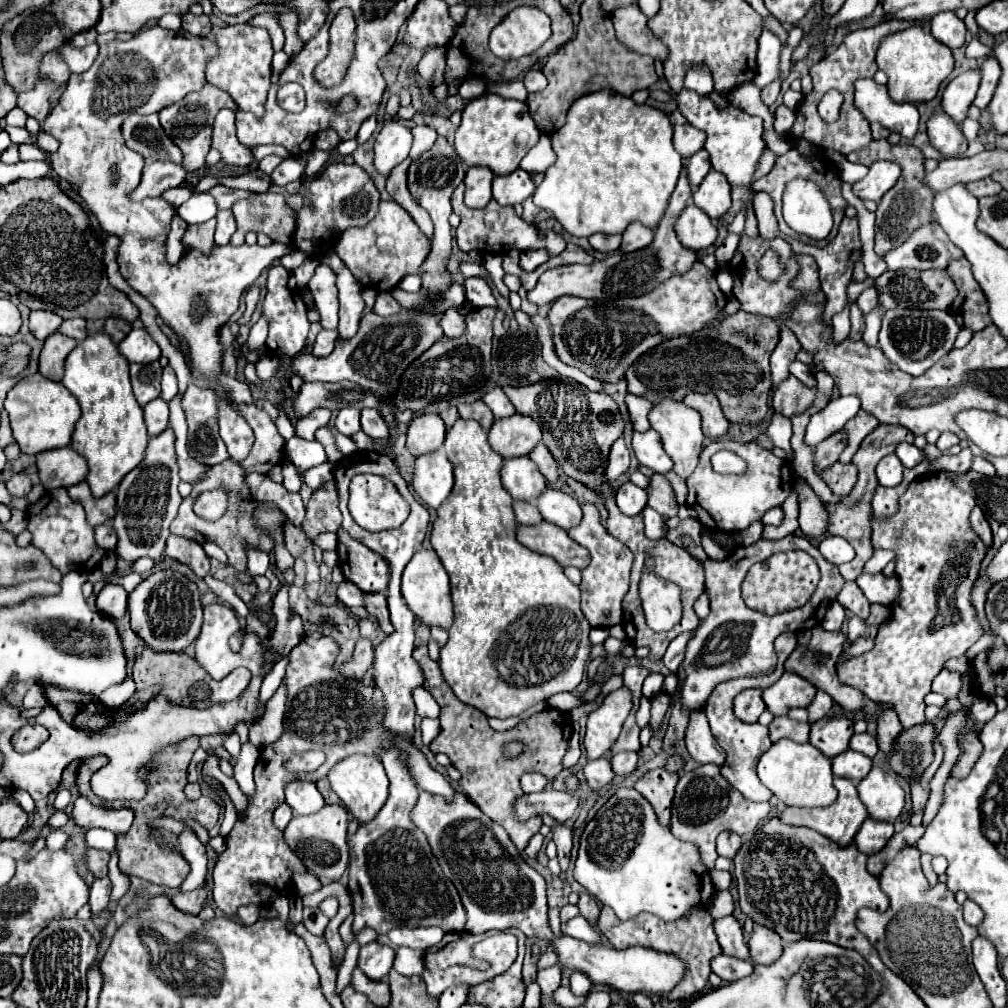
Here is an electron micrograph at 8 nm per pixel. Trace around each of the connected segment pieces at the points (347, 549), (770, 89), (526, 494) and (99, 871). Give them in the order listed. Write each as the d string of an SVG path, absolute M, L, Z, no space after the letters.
M339 529L337 535L337 555L345 579L353 581L365 593L385 593L391 575L389 563L379 553L373 553L363 543L351 539L347 531Z
M775 79L775 81L769 83L769 85L765 85L765 87L761 89L761 99L763 99L763 103L765 103L765 105L775 103L775 99L777 99L777 95L779 95L779 89L781 89L781 81L779 81L779 79Z
M529 457L507 459L501 469L501 481L513 499L529 503L533 503L547 487L545 477L535 469L535 465L531 465Z
M87 847L83 855L85 855L85 859L87 859L87 869L89 869L95 877L103 877L103 875L107 875L105 851L99 851L99 849L91 849L91 847Z

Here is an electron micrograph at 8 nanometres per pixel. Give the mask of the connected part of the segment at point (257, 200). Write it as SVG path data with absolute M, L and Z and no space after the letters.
M251 193L247 199L241 199L235 203L235 221L237 221L237 231L231 237L231 245L243 245L245 243L245 235L249 231L253 233L267 233L267 237L271 237L273 241L281 241L287 243L291 241L289 237L295 231L295 211L289 209L289 205L285 203L285 197L279 193Z

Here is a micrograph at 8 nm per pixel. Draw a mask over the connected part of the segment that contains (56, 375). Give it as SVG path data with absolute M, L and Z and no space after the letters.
M53 333L45 339L45 347L39 355L39 373L51 381L63 379L63 361L77 347L77 341L63 335Z

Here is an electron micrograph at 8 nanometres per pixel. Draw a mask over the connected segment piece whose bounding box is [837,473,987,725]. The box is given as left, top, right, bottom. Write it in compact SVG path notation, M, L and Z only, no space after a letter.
M929 473L909 485L907 493L899 499L899 511L887 523L873 521L873 547L893 549L897 553L895 573L901 581L901 595L891 603L891 617L877 633L875 647L859 657L839 661L837 677L843 685L859 689L875 703L891 703L901 723L915 725L925 721L923 697L931 691L935 675L951 657L963 657L965 651L987 631L979 625L971 603L971 589L979 577L983 553L987 551L969 525L969 513L973 507L975 499L957 489L945 473Z

